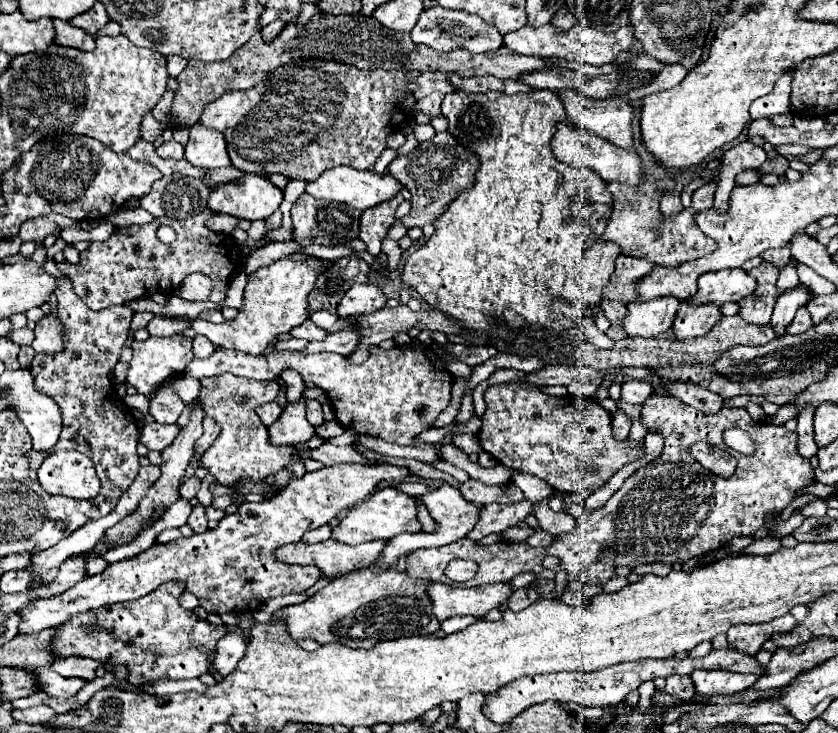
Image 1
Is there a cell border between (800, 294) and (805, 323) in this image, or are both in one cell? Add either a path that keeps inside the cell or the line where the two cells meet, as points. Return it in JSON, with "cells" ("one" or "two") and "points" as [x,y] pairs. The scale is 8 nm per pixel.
{"cells":"two","points":[[787,333],[787,327],[792,323],[792,320],[794,319],[796,312],[800,308],[802,308],[802,306],[806,305]]}

